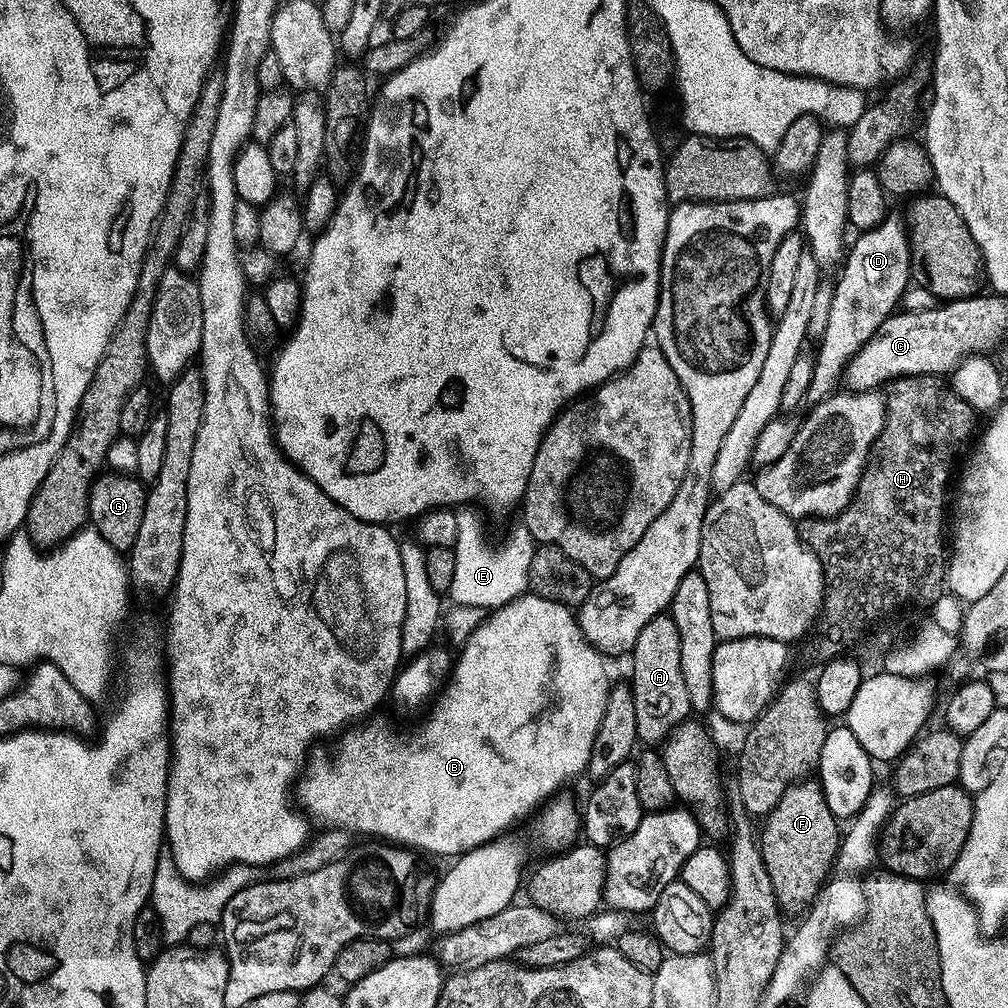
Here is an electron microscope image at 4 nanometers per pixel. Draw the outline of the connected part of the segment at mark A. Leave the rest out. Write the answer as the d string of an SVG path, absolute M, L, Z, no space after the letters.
M671 615L655 616L653 620L646 622L646 626L642 626L642 634L638 634L638 642L632 647L630 659L636 738L641 745L656 746L667 740L671 732L677 731L683 725L680 723L687 718L688 712L693 711L692 700L682 678L678 628L674 626Z

